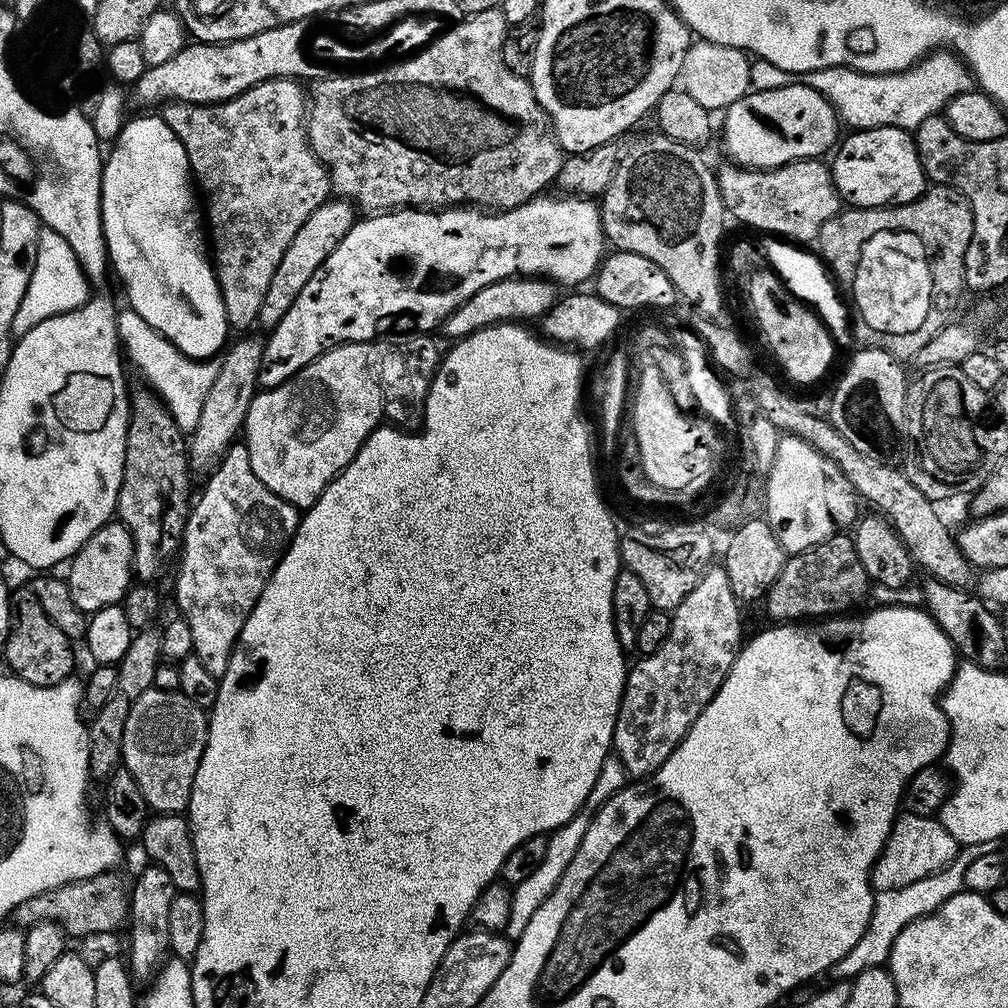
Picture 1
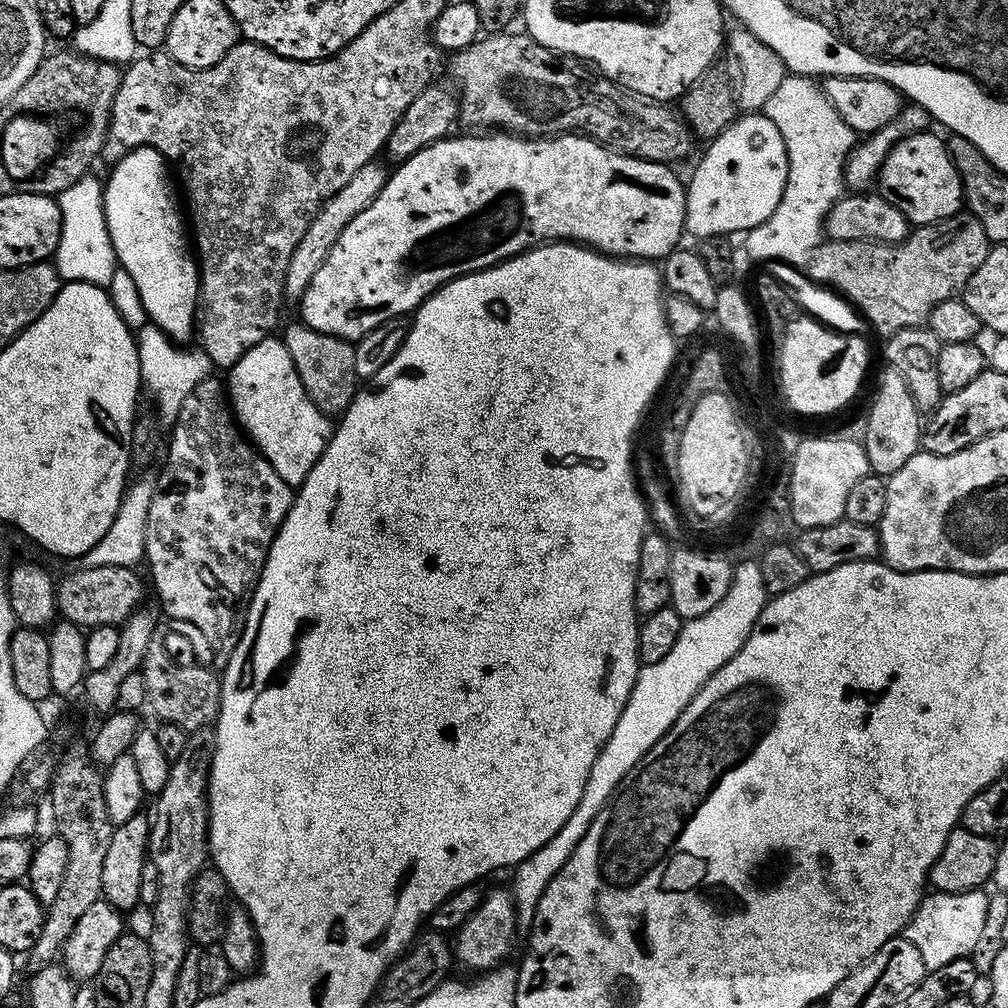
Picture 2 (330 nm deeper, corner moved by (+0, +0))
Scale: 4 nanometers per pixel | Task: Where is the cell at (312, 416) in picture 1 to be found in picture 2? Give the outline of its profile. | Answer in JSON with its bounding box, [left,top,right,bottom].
[226,338,334,486]

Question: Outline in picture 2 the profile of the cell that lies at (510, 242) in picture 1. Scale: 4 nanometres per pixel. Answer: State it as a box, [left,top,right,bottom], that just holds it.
[298,130,686,340]

